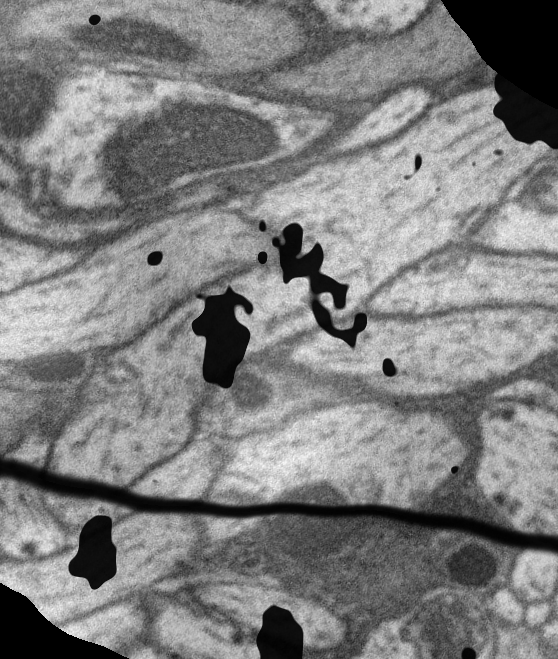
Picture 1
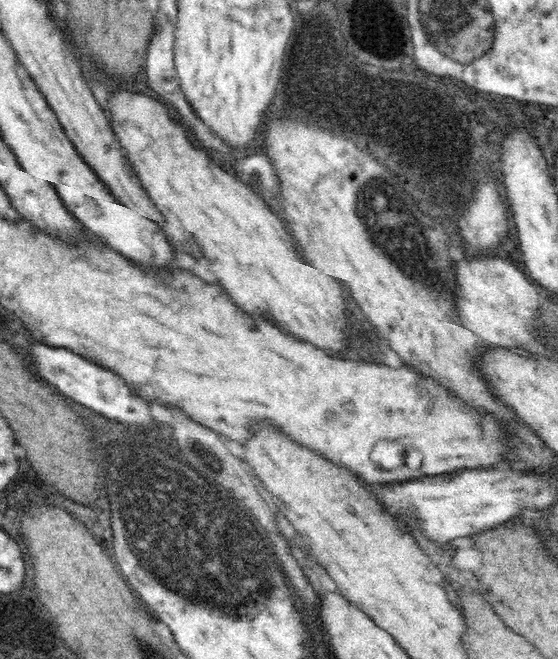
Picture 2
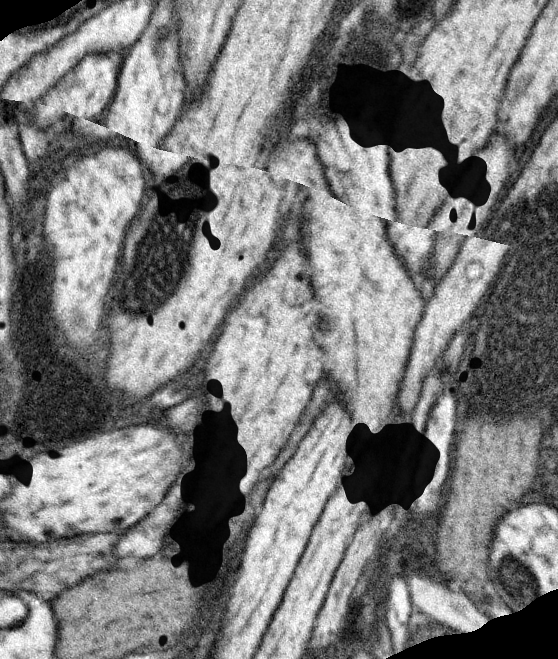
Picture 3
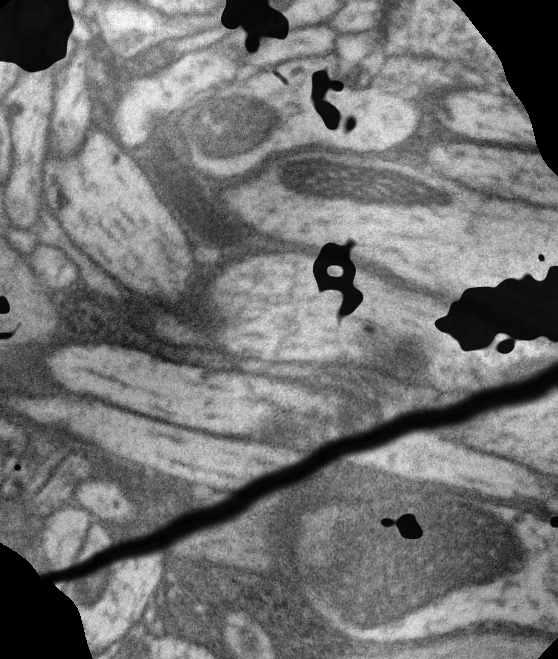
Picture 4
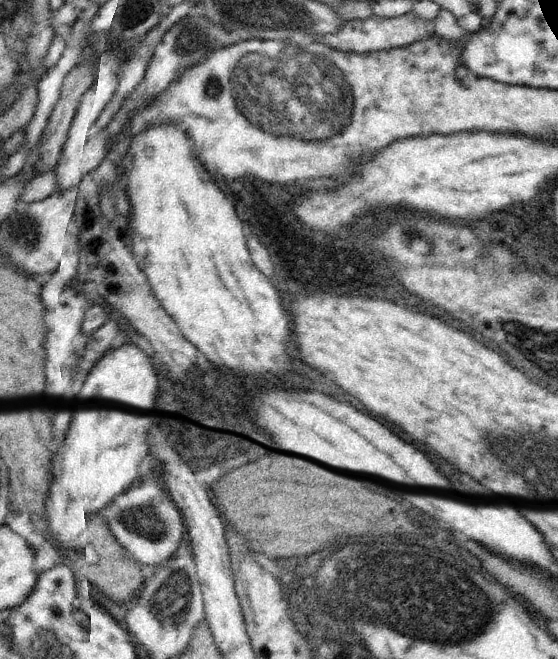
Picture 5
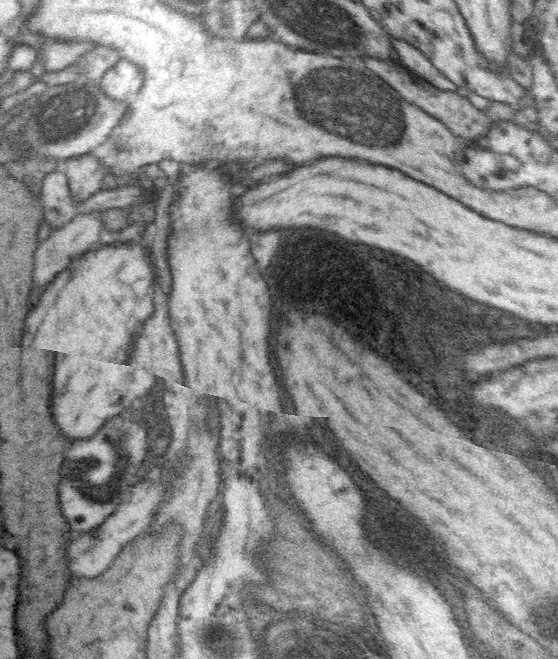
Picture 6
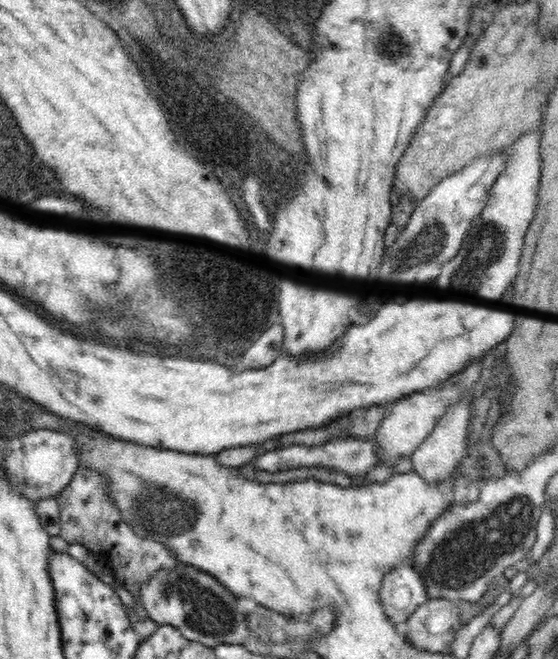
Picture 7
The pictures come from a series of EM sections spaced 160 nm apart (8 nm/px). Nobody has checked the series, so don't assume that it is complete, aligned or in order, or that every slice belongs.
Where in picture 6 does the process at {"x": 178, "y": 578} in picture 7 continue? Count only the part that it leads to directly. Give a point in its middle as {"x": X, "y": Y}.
{"x": 305, "y": 17}

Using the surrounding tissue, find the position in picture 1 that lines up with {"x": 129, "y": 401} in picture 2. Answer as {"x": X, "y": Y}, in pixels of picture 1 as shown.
{"x": 310, "y": 164}

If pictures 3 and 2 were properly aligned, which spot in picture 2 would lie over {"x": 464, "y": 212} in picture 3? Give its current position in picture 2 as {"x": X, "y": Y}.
{"x": 304, "y": 558}

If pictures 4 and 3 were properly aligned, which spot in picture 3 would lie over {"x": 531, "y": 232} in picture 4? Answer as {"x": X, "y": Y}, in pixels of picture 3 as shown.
{"x": 210, "y": 89}

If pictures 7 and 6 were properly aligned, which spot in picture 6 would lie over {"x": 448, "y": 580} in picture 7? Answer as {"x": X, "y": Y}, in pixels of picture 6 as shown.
{"x": 63, "y": 104}

